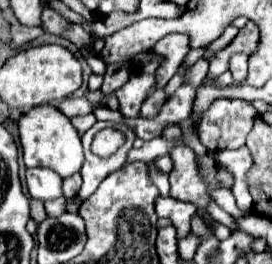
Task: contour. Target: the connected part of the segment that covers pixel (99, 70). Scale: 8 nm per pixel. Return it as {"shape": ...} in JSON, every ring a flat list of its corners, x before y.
{"shape":[[84,48,84,50,82,50,82,56,88,60,88,66,92,68,92,72,94,72,94,74,98,74,98,76,104,76,104,72,106,72,106,64,104,64,102,60,94,58,94,56,90,54,90,48]]}

